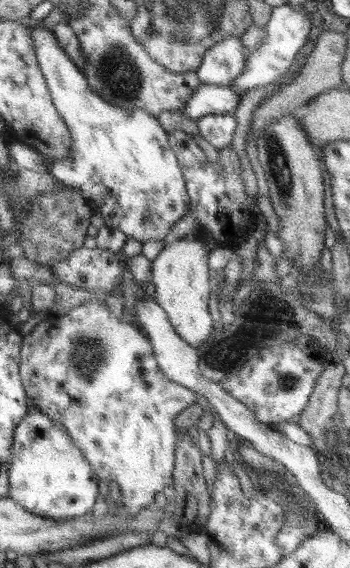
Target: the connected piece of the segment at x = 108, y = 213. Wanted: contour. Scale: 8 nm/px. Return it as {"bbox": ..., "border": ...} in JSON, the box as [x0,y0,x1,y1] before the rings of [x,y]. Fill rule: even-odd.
{"bbox":[25,18,190,243],"border":[[[29,18],[25,21],[31,39],[33,40],[36,60],[46,81],[46,88],[51,95],[57,112],[61,115],[65,125],[71,133],[72,152],[68,160],[53,164],[50,172],[62,184],[78,192],[93,212],[103,217],[107,227],[113,227],[135,238],[142,243],[151,240],[161,240],[168,237],[173,224],[190,212],[190,196],[186,191],[186,184],[181,167],[168,142],[168,132],[149,111],[133,107],[125,109],[103,99],[91,89],[82,70],[58,46],[54,30],[47,28],[43,22],[29,25]]]}

